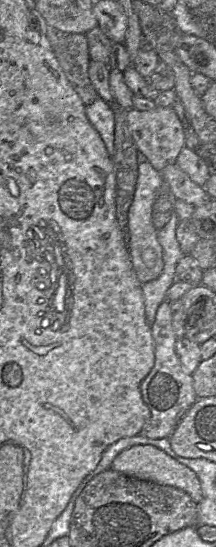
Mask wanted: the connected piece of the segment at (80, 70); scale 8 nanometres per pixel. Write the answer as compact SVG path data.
M36 17L39 19L39 30L48 40L66 78L83 104L91 104L98 95L88 75L91 59L85 34L63 32Z

